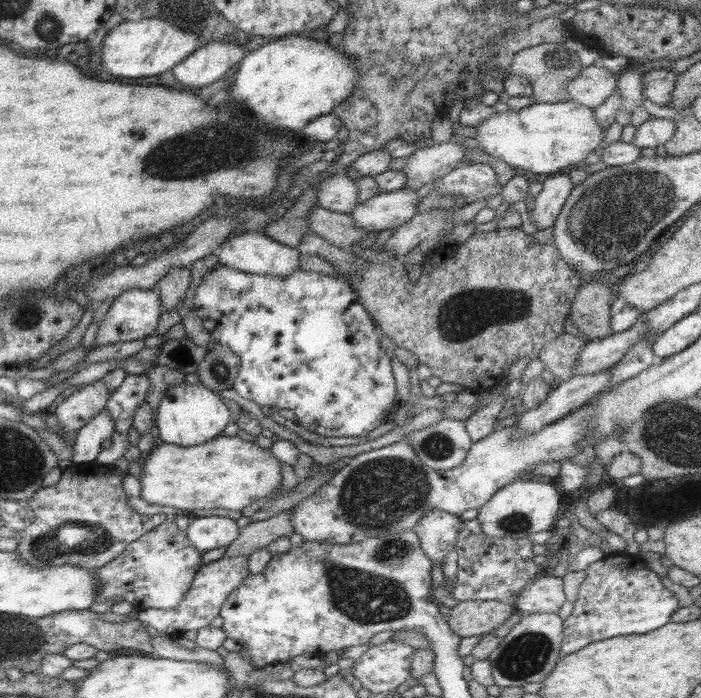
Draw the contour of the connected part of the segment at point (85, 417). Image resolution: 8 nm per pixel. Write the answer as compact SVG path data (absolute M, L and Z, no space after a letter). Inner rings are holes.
M103 380L82 385L56 407L58 422L64 432L81 429L90 419L100 413L112 396L112 389Z

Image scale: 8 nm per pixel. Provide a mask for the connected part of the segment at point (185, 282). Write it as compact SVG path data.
M190 267L172 269L166 276L158 281L160 287L160 301L164 312L181 307L186 296L186 290L190 288Z

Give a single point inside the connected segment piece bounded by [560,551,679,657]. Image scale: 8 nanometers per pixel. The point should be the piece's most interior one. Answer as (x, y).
(621, 595)

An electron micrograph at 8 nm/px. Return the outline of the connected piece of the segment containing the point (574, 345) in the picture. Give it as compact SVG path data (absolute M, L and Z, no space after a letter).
M564 333L540 349L537 358L544 363L546 370L550 370L554 376L565 381L572 377L576 359L586 343L587 341L583 338Z

